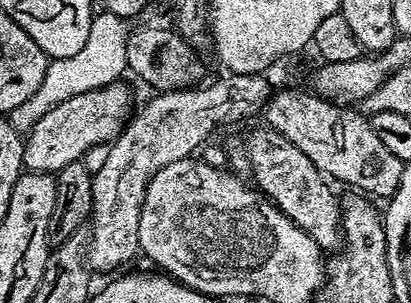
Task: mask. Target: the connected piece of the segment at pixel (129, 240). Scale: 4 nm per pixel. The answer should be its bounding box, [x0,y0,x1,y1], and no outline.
[87,73,273,272]

